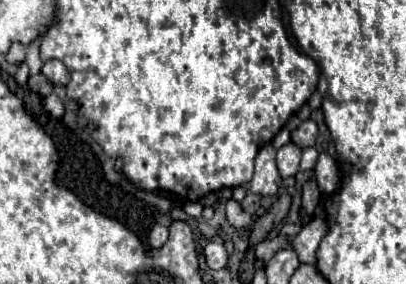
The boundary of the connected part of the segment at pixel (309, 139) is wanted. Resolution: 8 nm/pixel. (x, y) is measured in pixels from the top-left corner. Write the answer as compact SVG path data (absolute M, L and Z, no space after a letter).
M305 120L302 124L291 131L291 142L298 144L301 149L314 146L316 144L318 137L318 127L317 124L311 120Z

